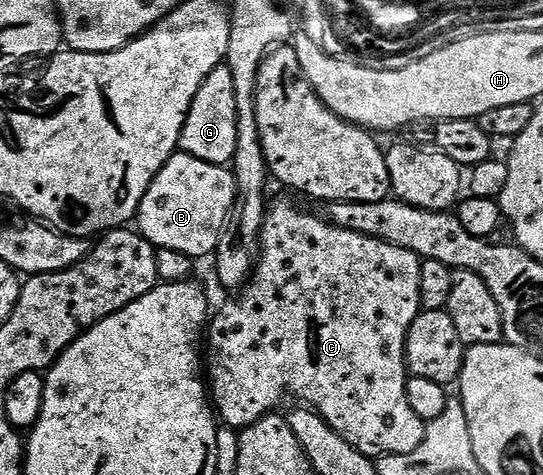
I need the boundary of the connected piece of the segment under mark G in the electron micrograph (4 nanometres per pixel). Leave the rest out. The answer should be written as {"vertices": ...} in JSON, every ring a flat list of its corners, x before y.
{"vertices":[[222,65,214,69,203,85,199,85,199,93,195,93,195,101,191,101,191,109,183,125,179,147,184,154,199,157,199,161,224,167,232,164,236,140,235,81,231,81,231,69]]}

